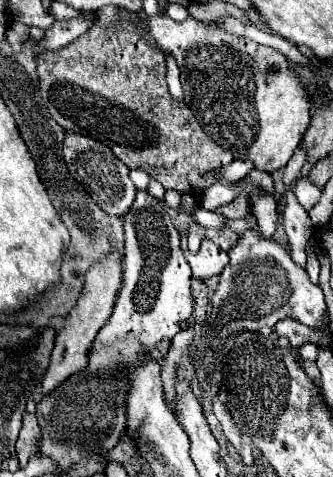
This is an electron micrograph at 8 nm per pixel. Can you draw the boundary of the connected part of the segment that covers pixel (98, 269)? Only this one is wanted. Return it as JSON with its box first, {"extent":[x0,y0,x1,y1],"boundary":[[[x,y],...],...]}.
{"extent":[42,254,122,394],"boundary":[[[112,254],[108,258],[106,264],[102,266],[92,266],[86,274],[86,284],[84,284],[84,294],[78,298],[76,308],[70,312],[68,316],[68,324],[60,330],[60,334],[56,336],[56,346],[52,350],[52,358],[50,358],[50,366],[46,370],[44,382],[42,382],[42,390],[44,394],[52,392],[60,382],[64,382],[72,372],[78,372],[86,366],[86,354],[92,346],[92,340],[96,338],[98,330],[106,324],[108,316],[112,314],[114,308],[114,300],[116,294],[122,286],[122,266],[120,266],[120,258],[118,254]]]}

